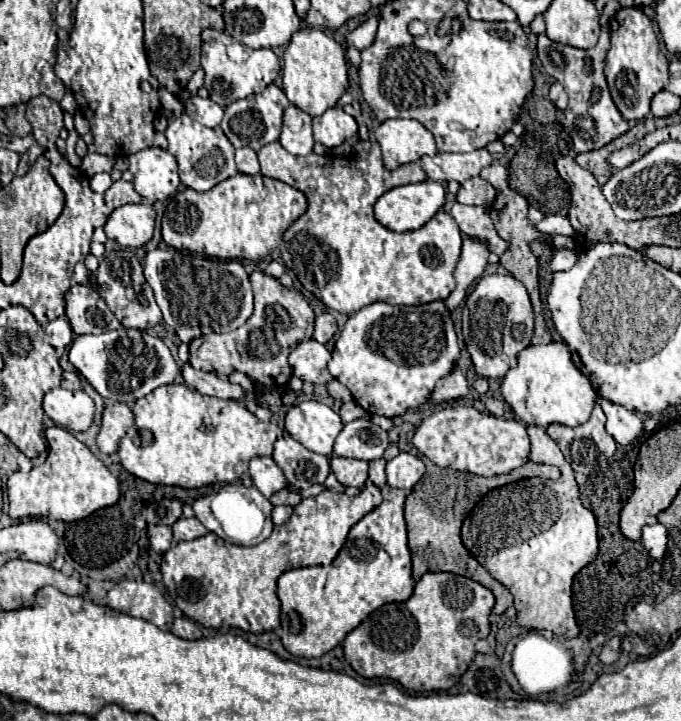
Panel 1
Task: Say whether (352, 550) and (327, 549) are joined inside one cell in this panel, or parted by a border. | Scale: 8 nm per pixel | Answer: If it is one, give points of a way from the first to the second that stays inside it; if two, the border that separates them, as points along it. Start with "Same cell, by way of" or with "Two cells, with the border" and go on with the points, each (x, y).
Two cells, with the border (280, 577), (284, 572), (294, 568), (330, 565), (342, 549), (350, 528), (360, 518), (363, 518), (368, 512), (371, 512), (376, 506), (381, 504)

